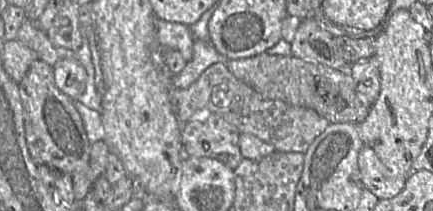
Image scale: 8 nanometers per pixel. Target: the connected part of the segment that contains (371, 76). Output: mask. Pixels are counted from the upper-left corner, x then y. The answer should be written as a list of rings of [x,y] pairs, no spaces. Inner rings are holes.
[[[371,57],[353,64],[350,74],[359,95],[371,107],[380,92],[380,71],[376,59]]]

